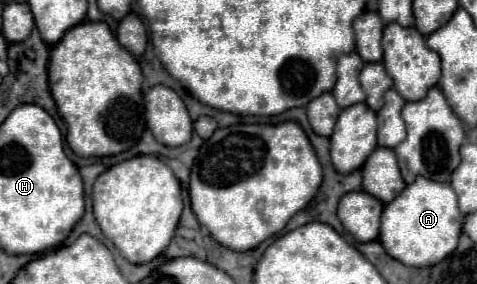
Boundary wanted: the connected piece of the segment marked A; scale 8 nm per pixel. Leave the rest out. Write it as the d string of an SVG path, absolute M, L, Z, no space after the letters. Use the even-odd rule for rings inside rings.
M417 176L417 180L413 184L407 184L393 202L385 204L385 212L381 214L379 242L389 256L393 256L395 260L399 260L405 266L419 268L419 266L433 266L433 264L441 262L445 256L449 256L457 248L459 234L461 234L461 212L457 208L457 194L453 192L453 188L449 184L433 182L423 176Z

